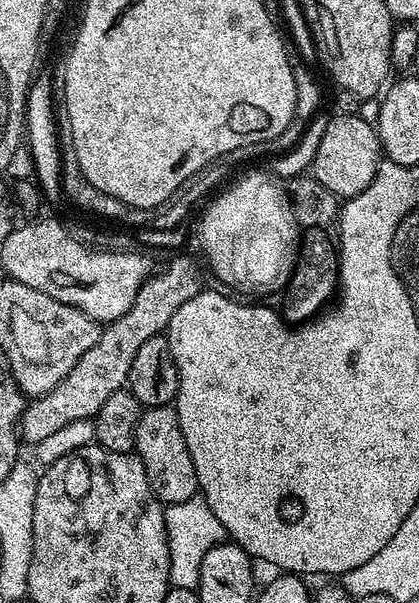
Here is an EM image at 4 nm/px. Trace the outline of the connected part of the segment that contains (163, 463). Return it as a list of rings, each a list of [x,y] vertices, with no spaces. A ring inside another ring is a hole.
[[[154,405],[141,412],[140,422],[136,428],[134,452],[144,464],[144,473],[148,476],[152,494],[165,506],[186,503],[186,499],[197,496],[194,459],[190,459],[182,427],[178,423],[178,415],[172,405]]]

